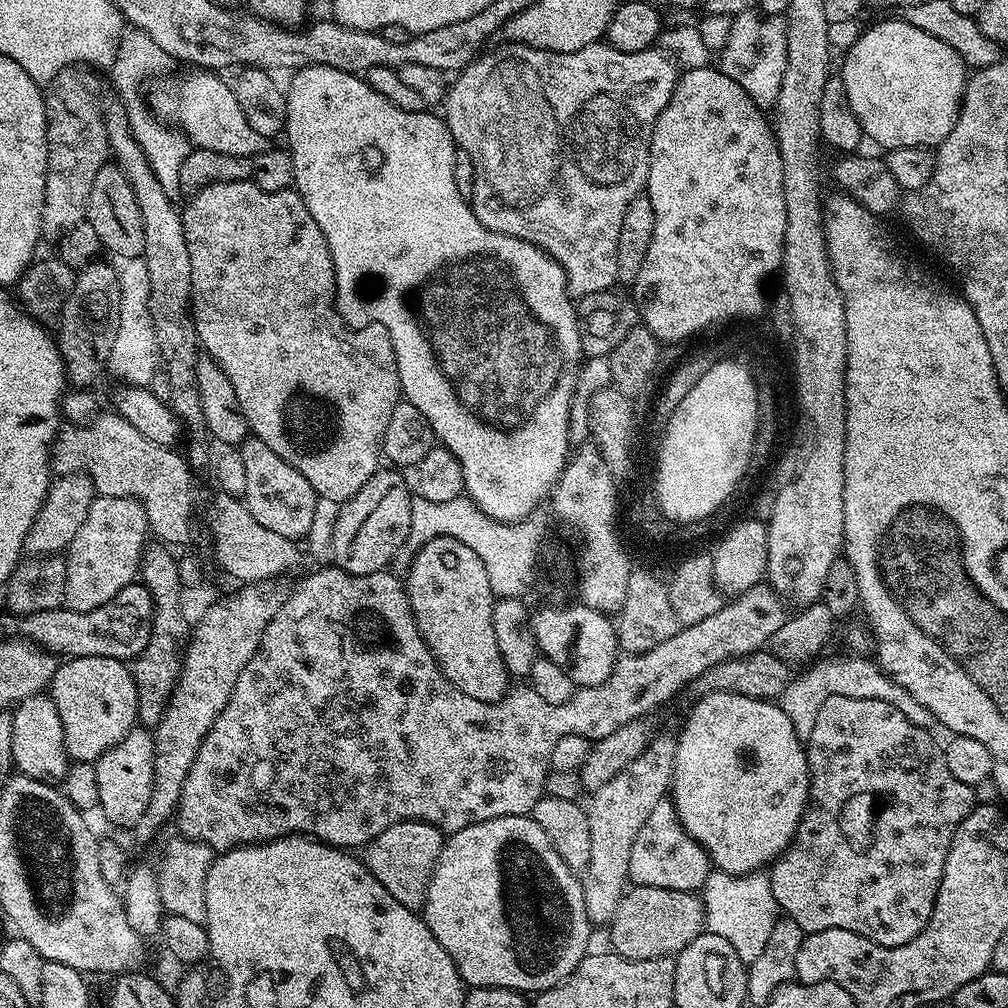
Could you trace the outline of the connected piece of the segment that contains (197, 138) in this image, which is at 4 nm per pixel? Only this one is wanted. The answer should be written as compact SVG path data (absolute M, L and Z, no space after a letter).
M193 69L178 78L157 77L147 85L147 105L157 119L180 128L199 148L250 158L265 152L272 146L269 137L251 129L231 85L217 76L208 70Z

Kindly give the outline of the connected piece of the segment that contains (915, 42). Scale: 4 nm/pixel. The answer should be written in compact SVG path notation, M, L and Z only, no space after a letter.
M902 18L884 20L881 24L866 29L853 42L852 49L844 60L844 72L842 71L846 98L850 98L850 110L854 110L865 137L881 144L881 149L884 150L898 146L939 146L946 134L954 130L968 77L964 59L954 54L954 50L950 50L946 42L930 38L926 30L918 30L918 26L910 26Z

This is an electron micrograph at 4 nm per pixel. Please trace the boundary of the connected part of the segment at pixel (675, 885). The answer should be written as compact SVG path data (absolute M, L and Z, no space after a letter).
M671 799L660 800L650 818L646 818L642 830L638 830L638 838L634 838L634 846L630 850L629 881L633 885L658 886L662 890L699 893L709 871L707 850L684 829Z

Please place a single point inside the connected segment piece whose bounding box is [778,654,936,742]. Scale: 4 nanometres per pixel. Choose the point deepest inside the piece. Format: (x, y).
(853, 676)

